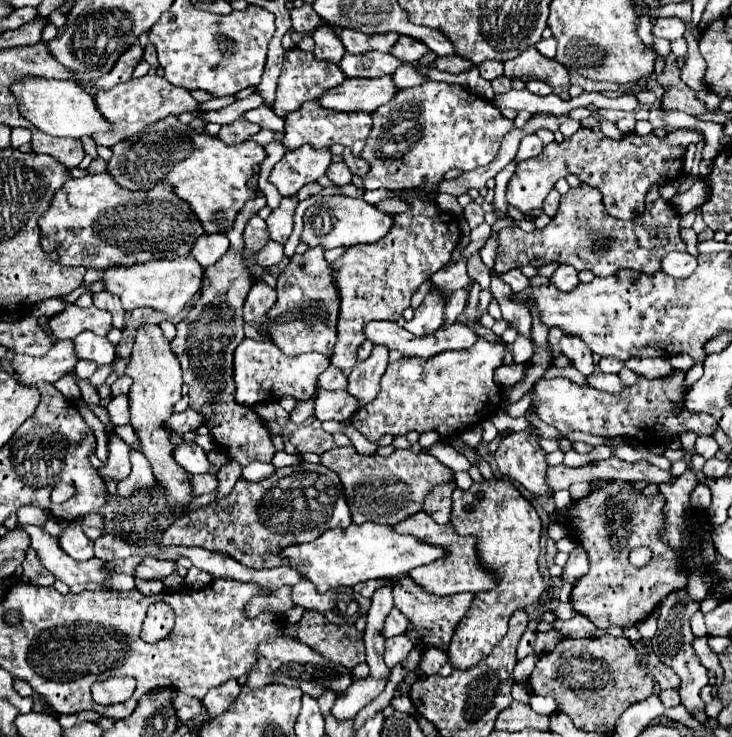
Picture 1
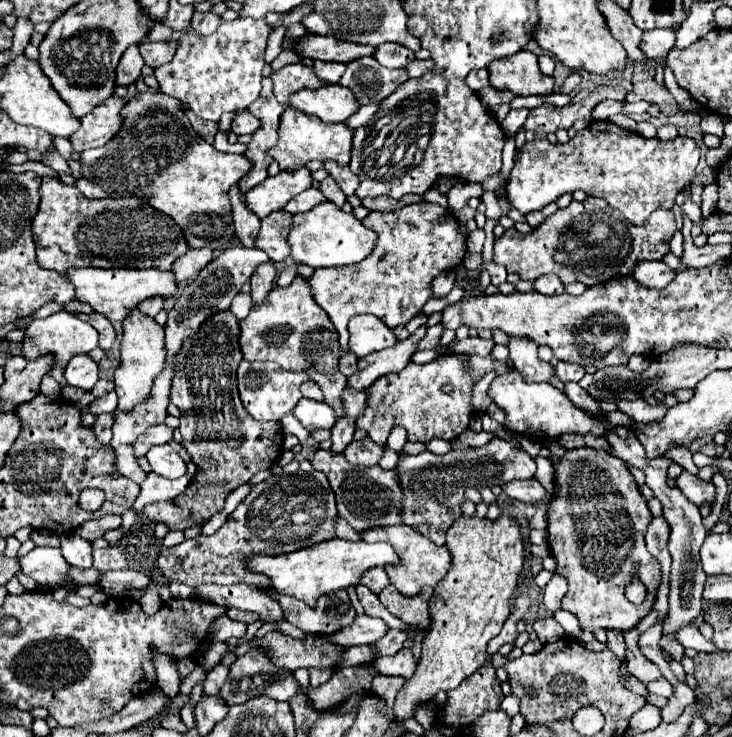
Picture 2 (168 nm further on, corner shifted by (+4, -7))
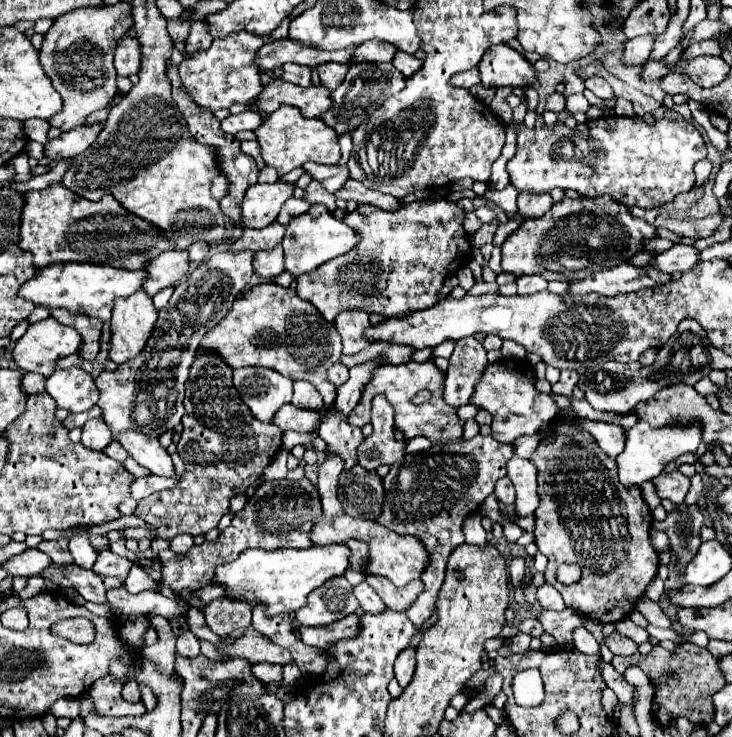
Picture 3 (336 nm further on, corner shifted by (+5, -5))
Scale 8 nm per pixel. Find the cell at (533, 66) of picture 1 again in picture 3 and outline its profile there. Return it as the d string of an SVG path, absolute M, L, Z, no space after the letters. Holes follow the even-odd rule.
M494 45L478 63L484 87L532 87L536 83L534 67L512 47Z

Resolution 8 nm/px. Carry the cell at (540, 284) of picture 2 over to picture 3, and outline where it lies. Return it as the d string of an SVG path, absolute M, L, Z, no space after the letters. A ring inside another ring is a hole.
M528 275L516 281L518 283L518 293L520 295L530 295L530 293L538 293L548 289L548 283L540 277L540 275Z

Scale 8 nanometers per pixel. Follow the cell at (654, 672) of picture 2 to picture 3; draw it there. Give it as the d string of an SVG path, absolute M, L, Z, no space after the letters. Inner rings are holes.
M614 633L612 637L604 639L604 643L610 647L610 651L614 655L624 655L626 657L626 655L634 655L638 651L638 645L632 639L628 639L628 637L620 635L620 633Z

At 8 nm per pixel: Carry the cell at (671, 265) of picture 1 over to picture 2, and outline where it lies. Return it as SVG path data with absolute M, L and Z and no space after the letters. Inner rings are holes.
M641 261L641 265L635 265L629 275L639 285L645 285L651 289L661 289L663 285L669 285L669 281L673 281L675 277L673 269L669 269L663 261Z

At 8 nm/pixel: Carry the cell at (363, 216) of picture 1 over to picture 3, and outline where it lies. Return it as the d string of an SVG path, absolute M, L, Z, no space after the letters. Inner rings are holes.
M312 205L306 213L298 215L286 225L286 235L282 239L286 271L290 271L294 277L314 271L322 263L352 251L358 241L360 235L356 235L356 231L352 231L352 227L348 227L342 219L336 219L324 205Z

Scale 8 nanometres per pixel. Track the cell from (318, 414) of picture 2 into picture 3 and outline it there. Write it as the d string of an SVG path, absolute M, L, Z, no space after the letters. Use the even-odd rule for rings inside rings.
M286 403L274 417L274 423L280 429L292 431L314 431L320 425L320 411L304 411L292 403Z

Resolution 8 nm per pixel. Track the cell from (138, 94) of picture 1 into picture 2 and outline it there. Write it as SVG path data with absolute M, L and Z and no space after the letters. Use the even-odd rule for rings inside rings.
M109 97L103 101L93 113L81 117L81 127L69 137L73 151L81 153L85 149L101 147L105 145L121 127L121 107L125 105L125 99L121 97Z

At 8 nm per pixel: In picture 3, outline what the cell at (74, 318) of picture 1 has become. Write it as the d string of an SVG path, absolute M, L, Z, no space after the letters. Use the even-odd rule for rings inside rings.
M48 317L48 319L36 321L36 323L32 323L28 327L28 331L24 333L24 337L16 341L12 357L14 357L16 365L18 365L18 369L22 369L26 373L32 371L32 373L40 373L40 375L48 377L48 375L52 375L52 371L56 371L58 359L68 357L72 353L78 353L80 347L82 347L82 343L84 343L82 335L74 327L62 325L54 317Z

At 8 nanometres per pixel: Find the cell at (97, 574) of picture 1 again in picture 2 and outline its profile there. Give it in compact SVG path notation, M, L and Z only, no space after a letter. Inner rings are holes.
M35 547L27 555L19 557L21 571L33 577L39 585L63 583L69 571L69 563L63 561L61 549L51 547Z

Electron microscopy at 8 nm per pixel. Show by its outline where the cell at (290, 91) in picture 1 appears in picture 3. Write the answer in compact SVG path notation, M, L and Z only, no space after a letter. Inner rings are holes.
M286 63L286 65L282 67L282 79L288 81L288 83L302 85L302 87L312 85L312 79L310 79L310 67L304 67L304 65Z

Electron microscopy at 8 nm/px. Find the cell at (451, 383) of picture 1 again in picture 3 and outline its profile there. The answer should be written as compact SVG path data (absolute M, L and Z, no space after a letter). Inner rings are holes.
M424 361L424 363L402 363L402 365L384 365L378 367L368 381L368 385L362 391L362 399L348 415L348 421L352 425L366 425L370 419L370 401L374 395L384 393L386 399L394 407L394 427L404 433L406 439L412 439L416 435L428 437L432 443L448 443L448 441L460 441L462 439L462 429L464 421L458 417L458 409L448 405L444 401L444 373L434 365L434 361Z

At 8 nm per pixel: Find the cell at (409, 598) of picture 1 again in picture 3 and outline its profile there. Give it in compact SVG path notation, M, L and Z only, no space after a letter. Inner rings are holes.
M368 575L366 581L380 595L380 599L386 603L386 607L392 607L392 611L408 611L408 607L412 607L412 603L424 589L420 579L414 579L412 583L408 583L402 589L394 587L388 579L384 579L380 575Z

